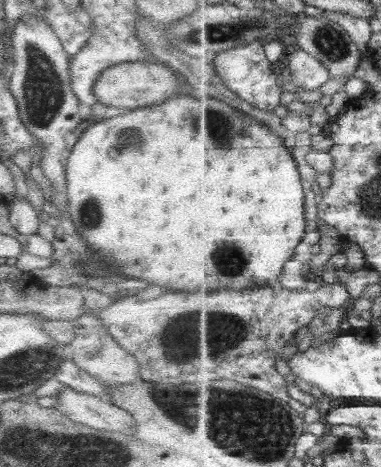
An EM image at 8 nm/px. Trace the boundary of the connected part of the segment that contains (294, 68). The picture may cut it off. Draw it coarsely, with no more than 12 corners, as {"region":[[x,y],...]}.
{"region":[[301,48],[287,63],[291,82],[320,89],[331,71]]}

